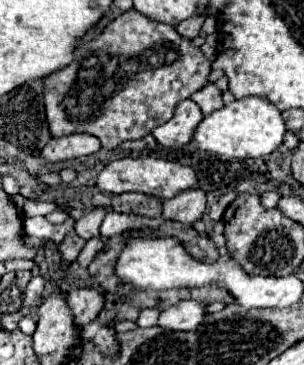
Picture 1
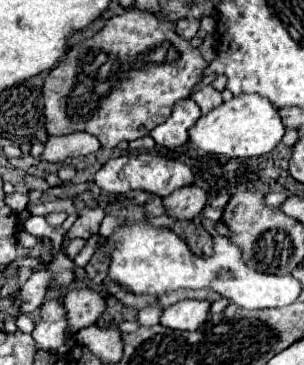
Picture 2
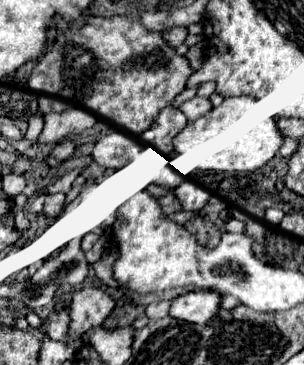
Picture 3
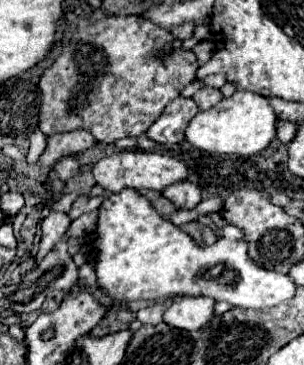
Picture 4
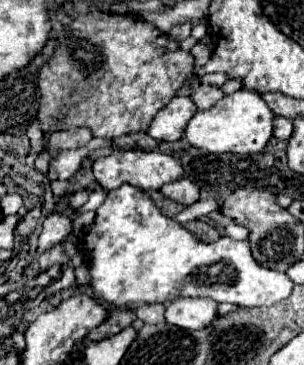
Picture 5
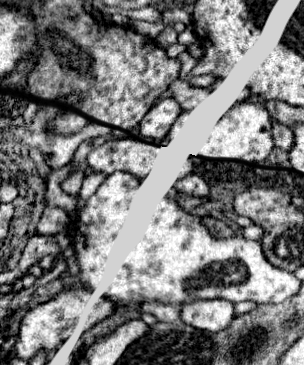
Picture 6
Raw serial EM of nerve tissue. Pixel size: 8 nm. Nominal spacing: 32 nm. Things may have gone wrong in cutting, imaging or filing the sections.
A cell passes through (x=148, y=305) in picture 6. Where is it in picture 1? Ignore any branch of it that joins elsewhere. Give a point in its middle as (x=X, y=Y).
(x=149, y=317)

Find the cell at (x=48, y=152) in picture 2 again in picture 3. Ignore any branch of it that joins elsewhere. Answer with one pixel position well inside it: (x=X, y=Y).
(x=57, y=127)

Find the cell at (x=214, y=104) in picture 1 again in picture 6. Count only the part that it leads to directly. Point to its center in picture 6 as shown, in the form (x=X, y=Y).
(x=189, y=98)

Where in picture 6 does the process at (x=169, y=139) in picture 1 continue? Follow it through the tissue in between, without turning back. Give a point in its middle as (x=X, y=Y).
(x=158, y=123)

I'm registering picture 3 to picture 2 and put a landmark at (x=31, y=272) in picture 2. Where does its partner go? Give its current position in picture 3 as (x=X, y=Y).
(x=40, y=267)

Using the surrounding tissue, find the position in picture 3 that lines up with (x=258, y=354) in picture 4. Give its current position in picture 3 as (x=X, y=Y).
(x=270, y=360)

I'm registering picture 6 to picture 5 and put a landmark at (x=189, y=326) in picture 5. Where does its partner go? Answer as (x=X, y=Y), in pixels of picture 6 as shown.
(x=206, y=329)

